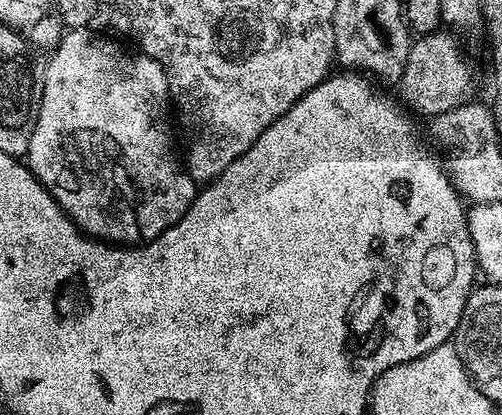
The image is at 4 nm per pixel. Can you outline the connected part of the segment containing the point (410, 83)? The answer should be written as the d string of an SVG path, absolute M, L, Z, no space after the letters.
M447 30L428 32L426 36L418 37L409 50L405 70L397 82L397 96L408 113L416 117L434 118L472 99L471 87L475 80L471 77L471 64L450 35L454 36Z

